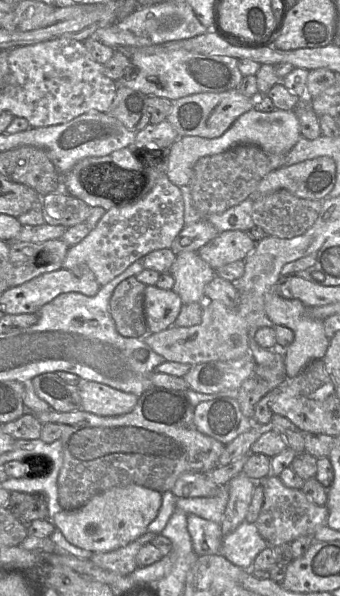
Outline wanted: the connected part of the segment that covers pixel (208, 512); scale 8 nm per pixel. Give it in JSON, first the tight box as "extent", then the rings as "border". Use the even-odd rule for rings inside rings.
{"extent":[177,485,229,523],"border":[[[219,485],[217,494],[210,497],[177,498],[177,507],[187,514],[193,514],[203,519],[221,523],[229,500],[227,485]]]}

